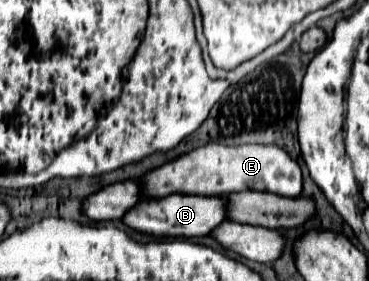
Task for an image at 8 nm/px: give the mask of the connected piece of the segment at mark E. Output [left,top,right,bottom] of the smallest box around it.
[142,143,302,197]

